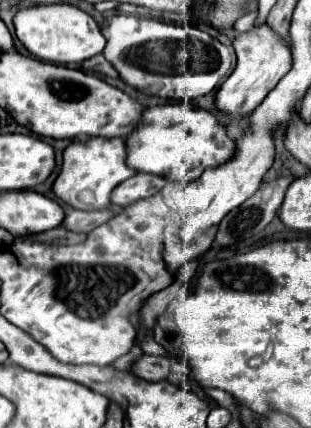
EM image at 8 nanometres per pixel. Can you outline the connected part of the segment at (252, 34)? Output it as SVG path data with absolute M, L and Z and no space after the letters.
M259 24L247 32L235 34L233 46L237 52L237 66L217 92L217 108L227 112L229 118L239 118L255 110L271 92L271 88L275 88L275 84L291 70L293 54L289 48L289 40L277 34L269 24Z

